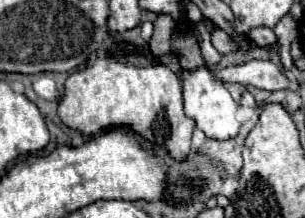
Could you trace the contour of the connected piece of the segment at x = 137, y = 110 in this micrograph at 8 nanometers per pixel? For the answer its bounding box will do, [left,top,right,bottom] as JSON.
[59,57,195,159]

